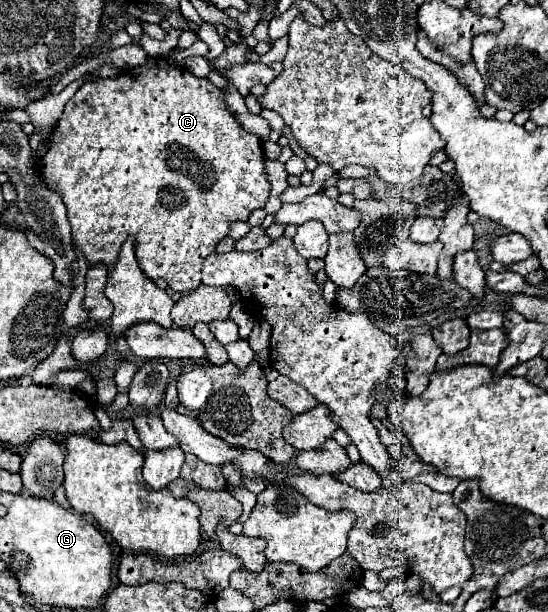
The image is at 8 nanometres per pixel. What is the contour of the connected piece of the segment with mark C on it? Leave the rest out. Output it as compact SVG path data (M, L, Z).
M148 56L146 64L130 68L118 78L112 78L112 80L98 78L98 80L84 82L84 86L68 100L56 130L48 136L48 142L50 142L50 148L48 148L46 156L40 160L40 174L46 182L46 186L50 190L56 190L62 196L62 200L68 208L68 220L72 224L72 238L74 238L76 246L84 252L88 266L94 266L96 262L114 266L118 260L120 246L124 244L124 240L128 236L134 236L136 238L136 258L138 258L142 272L150 280L164 278L170 284L170 288L176 292L190 292L200 286L202 262L216 250L216 244L228 236L230 224L246 222L256 208L264 208L264 204L268 202L268 196L270 196L270 182L268 182L268 174L264 168L264 150L262 150L260 138L254 134L248 134L244 128L240 128L240 124L234 120L234 116L226 110L224 94L220 88L216 88L208 78L194 76L184 66L168 64L166 58Z

